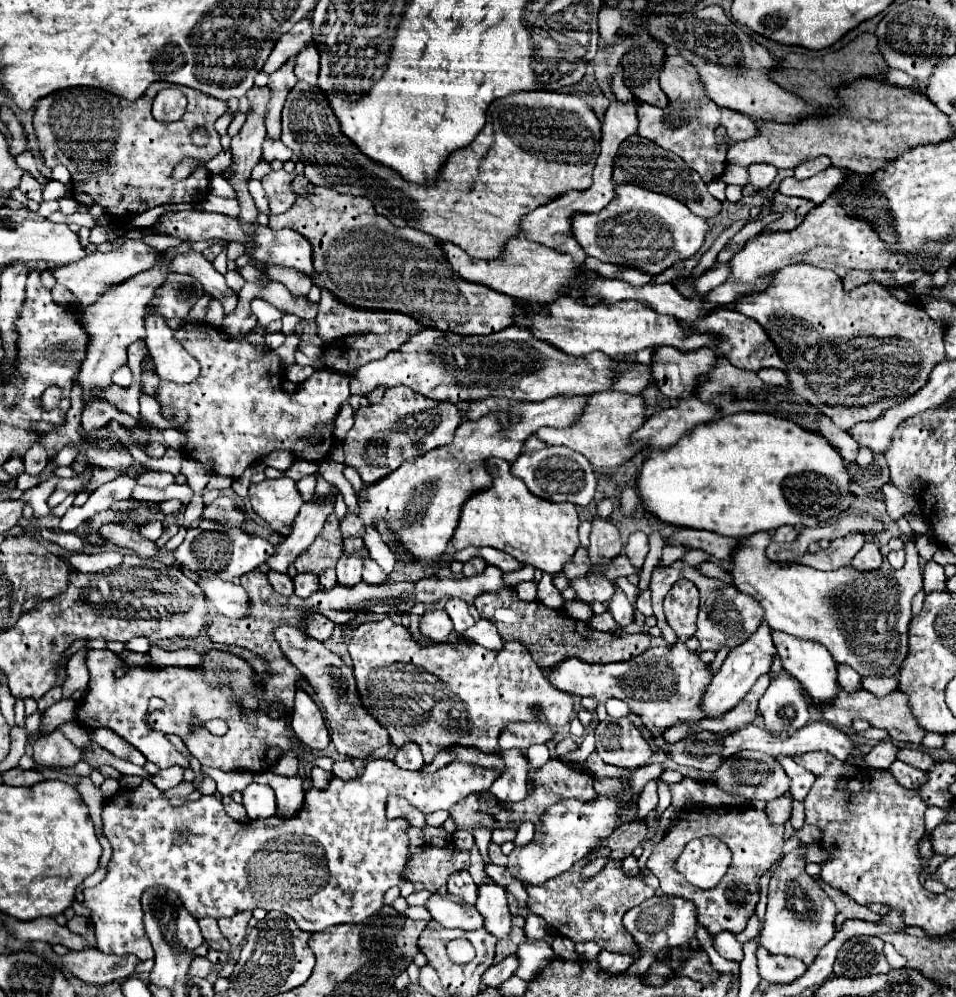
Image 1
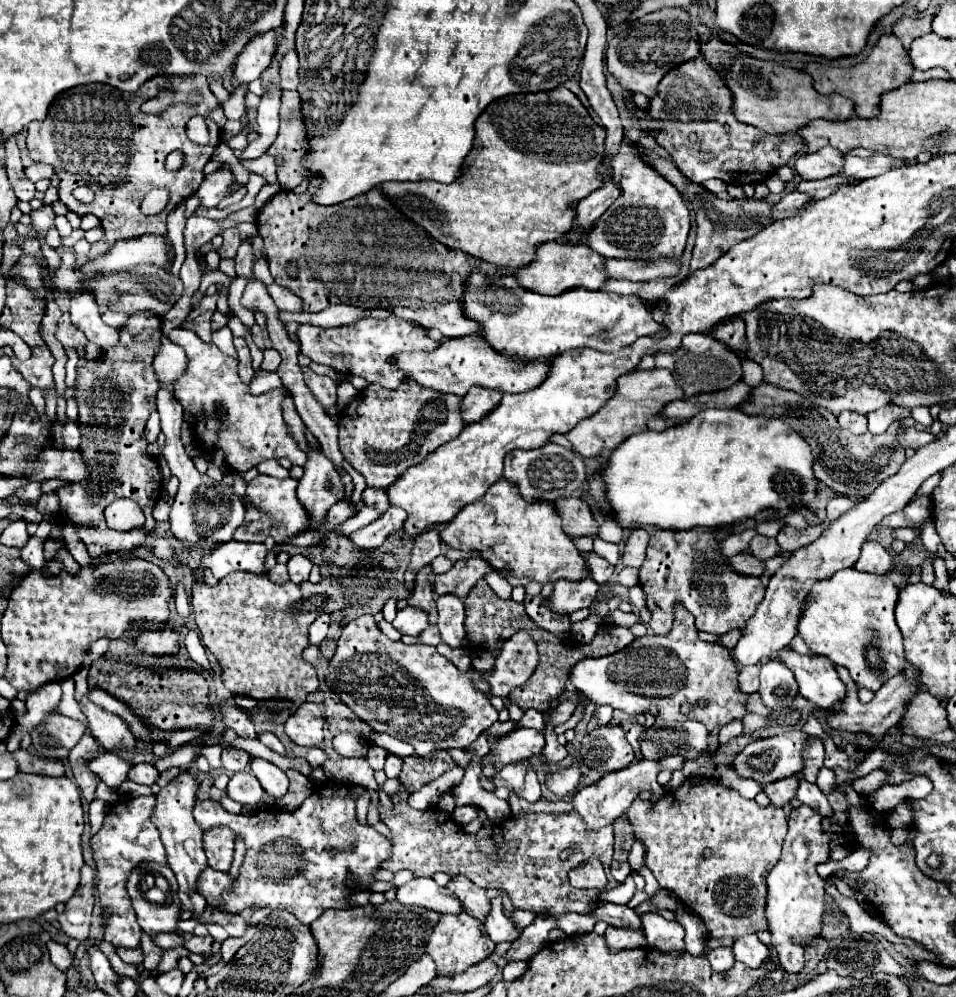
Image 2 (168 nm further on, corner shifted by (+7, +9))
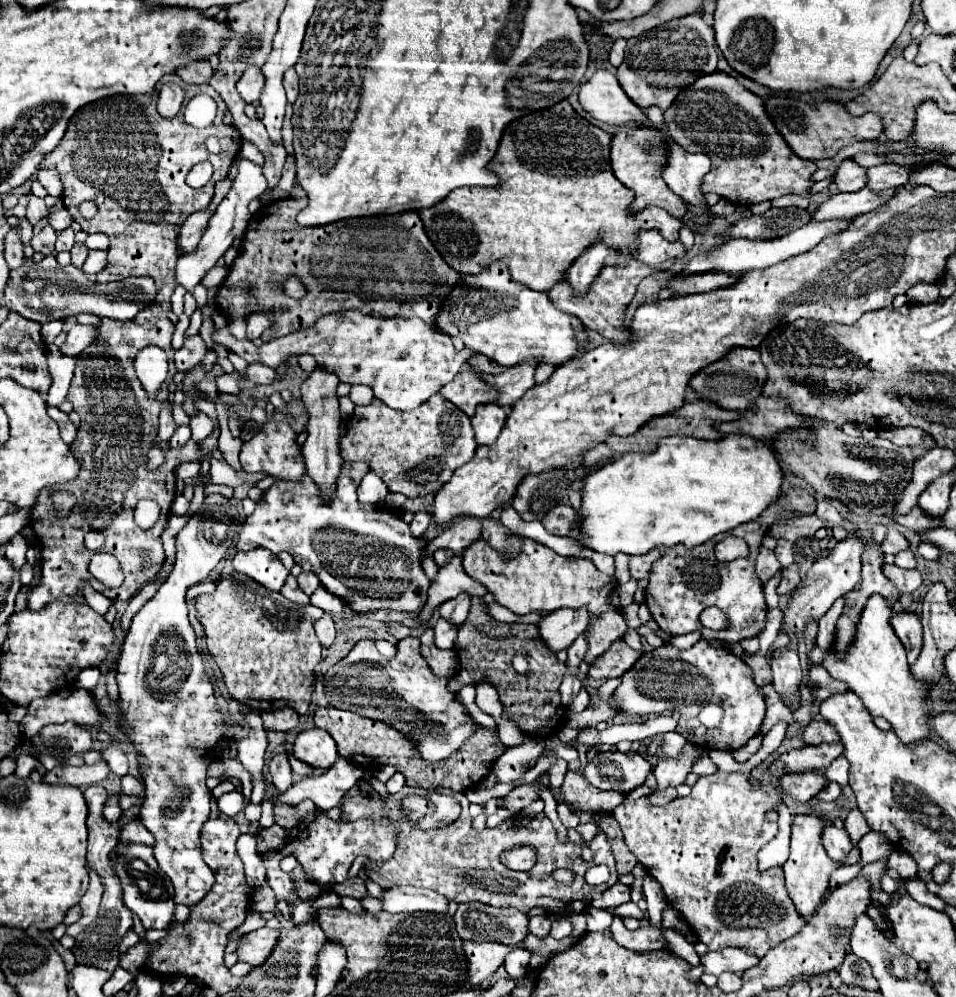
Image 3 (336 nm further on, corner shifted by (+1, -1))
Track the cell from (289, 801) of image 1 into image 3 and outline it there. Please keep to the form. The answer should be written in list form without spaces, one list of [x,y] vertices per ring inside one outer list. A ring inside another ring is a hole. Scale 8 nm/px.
[[[278,754],[272,758],[270,762],[270,774],[272,774],[272,784],[280,790],[280,792],[286,792],[294,778],[292,778],[292,770],[290,770],[290,762],[288,762],[288,756],[286,754]]]

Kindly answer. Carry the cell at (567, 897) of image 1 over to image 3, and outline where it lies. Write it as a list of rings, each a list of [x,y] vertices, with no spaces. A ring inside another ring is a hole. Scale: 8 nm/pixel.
[[[358,784],[348,790],[348,798],[346,802],[340,806],[342,808],[342,820],[352,822],[352,820],[370,820],[370,822],[380,822],[380,820],[388,820],[392,826],[400,828],[400,832],[396,834],[396,852],[394,856],[384,862],[368,862],[366,866],[366,874],[372,878],[372,882],[380,884],[382,888],[390,888],[390,886],[422,886],[422,888],[432,888],[438,890],[440,894],[448,896],[448,900],[456,900],[456,902],[472,902],[472,900],[480,900],[492,906],[510,906],[516,908],[520,912],[528,912],[530,908],[548,908],[550,912],[558,912],[560,916],[570,916],[572,912],[584,912],[594,894],[600,894],[604,890],[608,890],[616,880],[618,874],[612,868],[610,872],[610,880],[606,884],[600,886],[588,886],[584,882],[584,874],[588,868],[596,866],[596,864],[614,864],[614,856],[612,856],[612,848],[608,842],[608,836],[598,830],[598,834],[592,838],[592,842],[584,842],[592,854],[594,860],[592,862],[584,862],[580,852],[582,846],[574,844],[574,842],[560,842],[558,840],[558,832],[554,828],[554,824],[544,818],[544,820],[536,820],[536,818],[528,818],[528,816],[512,816],[508,820],[504,820],[502,824],[498,824],[496,828],[486,828],[484,832],[474,832],[472,830],[472,818],[468,812],[468,798],[462,792],[454,792],[450,788],[438,788],[438,794],[448,794],[454,796],[460,806],[462,806],[462,814],[458,820],[454,820],[448,826],[442,828],[434,828],[434,830],[418,830],[418,828],[410,828],[402,822],[400,814],[374,814],[374,810],[380,808],[378,804],[378,796],[370,798],[370,794],[360,796],[358,802]],[[512,844],[530,844],[536,848],[536,864],[532,870],[528,872],[516,872],[510,868],[504,868],[504,864],[500,862],[502,852],[512,850]],[[556,868],[570,868],[576,872],[576,880],[572,886],[564,886],[558,884],[550,874]]]

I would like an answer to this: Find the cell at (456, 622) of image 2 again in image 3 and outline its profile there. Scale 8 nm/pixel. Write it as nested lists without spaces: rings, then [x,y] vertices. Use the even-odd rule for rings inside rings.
[[[438,618],[438,622],[434,624],[434,632],[436,632],[436,646],[442,650],[452,650],[454,648],[454,638],[458,636],[460,626],[454,626],[452,622],[446,622],[446,618]]]

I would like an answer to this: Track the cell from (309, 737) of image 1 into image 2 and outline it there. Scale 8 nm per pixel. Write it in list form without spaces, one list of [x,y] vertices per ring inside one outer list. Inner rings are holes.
[[[304,702],[284,724],[286,736],[298,746],[320,746],[324,740],[324,718],[318,704]]]

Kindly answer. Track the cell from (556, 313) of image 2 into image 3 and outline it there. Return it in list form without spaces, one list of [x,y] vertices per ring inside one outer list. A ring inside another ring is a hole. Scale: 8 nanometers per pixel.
[[[502,262],[492,264],[488,270],[476,276],[462,276],[462,280],[454,286],[454,292],[446,298],[442,306],[442,312],[438,316],[438,326],[444,334],[462,338],[466,348],[484,354],[490,360],[504,366],[516,366],[518,362],[524,362],[526,358],[532,356],[542,358],[542,362],[558,366],[568,362],[580,350],[580,344],[588,342],[588,328],[582,326],[582,322],[578,322],[576,316],[556,310],[548,300],[546,292],[536,292],[514,282]]]

